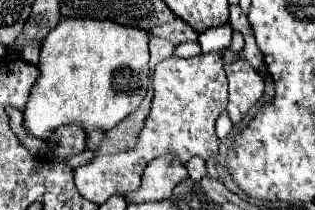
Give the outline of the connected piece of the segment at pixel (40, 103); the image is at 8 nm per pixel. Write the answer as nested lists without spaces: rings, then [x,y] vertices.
[[[67,17],[61,19],[59,25],[43,39],[41,47],[41,75],[31,91],[23,113],[23,127],[29,135],[47,139],[53,129],[63,123],[81,123],[85,133],[93,129],[109,131],[117,123],[121,123],[127,115],[131,115],[143,97],[147,95],[147,87],[151,81],[149,69],[149,33],[145,29],[119,25],[115,21],[99,21],[99,19],[77,19]]]

